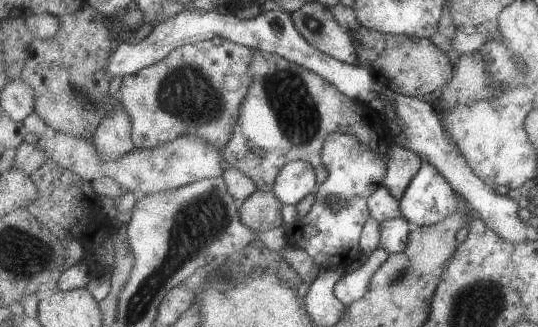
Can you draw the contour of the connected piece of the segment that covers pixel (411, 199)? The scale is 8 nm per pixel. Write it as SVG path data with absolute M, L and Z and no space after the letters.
M424 161L424 167L412 180L404 197L400 200L403 217L407 218L415 227L437 224L446 217L450 217L451 213L458 211L460 205L458 196L458 193L454 191L446 177L434 165Z

